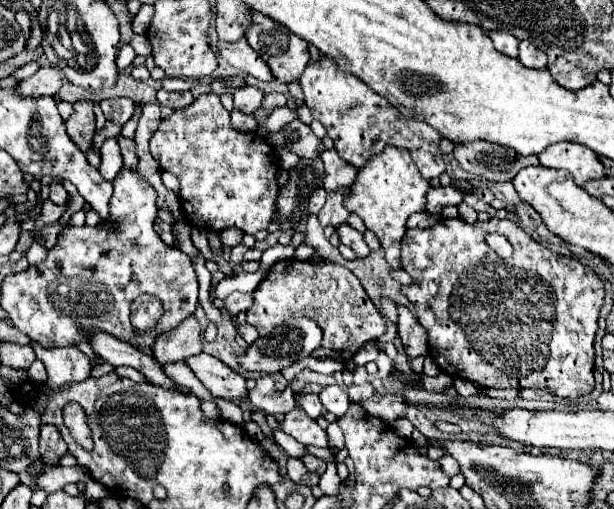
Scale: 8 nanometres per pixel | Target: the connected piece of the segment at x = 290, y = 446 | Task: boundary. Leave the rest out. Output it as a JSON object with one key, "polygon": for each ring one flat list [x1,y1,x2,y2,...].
{"polygon":[[279,429,279,433,273,433,275,435,275,441,287,451,287,455,289,457,295,457,295,459,301,459,303,455,307,455,307,449,305,449,305,445,301,445,299,441,295,441,293,437,289,437,289,435,285,435,281,429]]}

